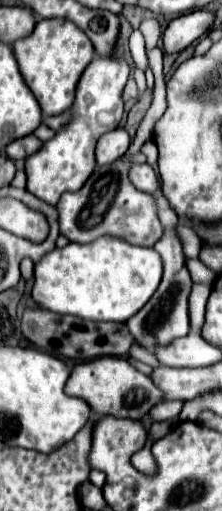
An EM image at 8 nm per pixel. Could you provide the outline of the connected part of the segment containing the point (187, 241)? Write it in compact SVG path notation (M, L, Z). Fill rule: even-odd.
M182 223L178 224L176 231L180 237L185 256L188 259L198 259L198 253L200 253L200 247L202 247L202 239L198 239L198 235L194 235L194 230Z

